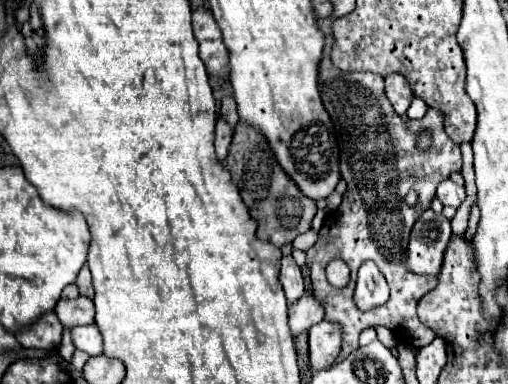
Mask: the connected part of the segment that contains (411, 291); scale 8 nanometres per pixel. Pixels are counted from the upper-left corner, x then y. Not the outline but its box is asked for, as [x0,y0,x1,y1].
[306,51,462,361]

